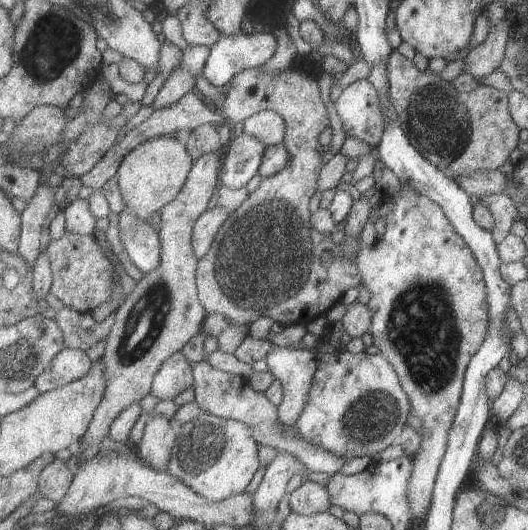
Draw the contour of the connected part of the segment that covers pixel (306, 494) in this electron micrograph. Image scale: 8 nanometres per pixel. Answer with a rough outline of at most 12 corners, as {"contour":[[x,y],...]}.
{"contour":[[304,480],[287,496],[291,511],[330,511],[333,500],[324,484]]}

